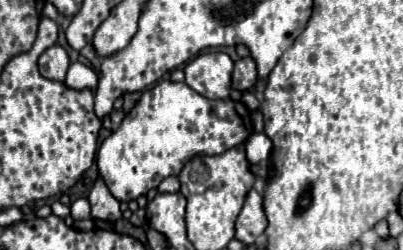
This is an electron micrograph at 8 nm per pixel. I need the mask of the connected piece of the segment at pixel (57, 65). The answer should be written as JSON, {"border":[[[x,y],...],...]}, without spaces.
{"border":[[[59,44],[47,48],[39,56],[39,72],[49,80],[59,80],[59,82],[65,80],[67,68],[69,68],[69,56]]]}

